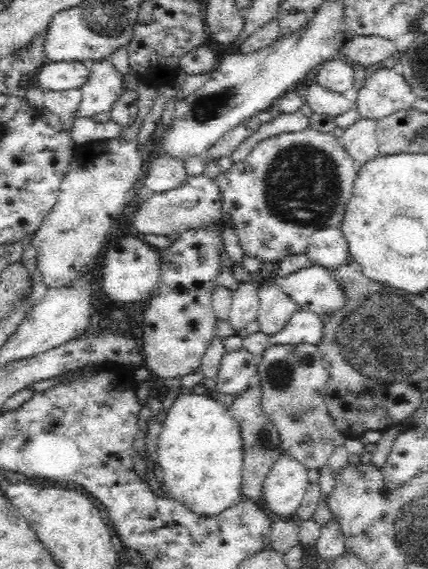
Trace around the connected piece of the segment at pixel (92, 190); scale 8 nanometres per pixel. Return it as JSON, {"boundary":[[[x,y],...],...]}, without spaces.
{"boundary":[[[120,135],[109,140],[88,142],[76,146],[75,159],[71,162],[68,173],[62,178],[59,185],[58,201],[35,231],[32,241],[32,245],[38,253],[37,271],[42,274],[42,278],[38,282],[42,283],[42,291],[60,287],[60,285],[72,285],[78,277],[78,270],[84,264],[93,262],[98,251],[109,244],[107,235],[114,217],[125,202],[126,192],[142,175],[142,165],[149,156],[151,143],[152,141],[142,145],[140,139]]]}

